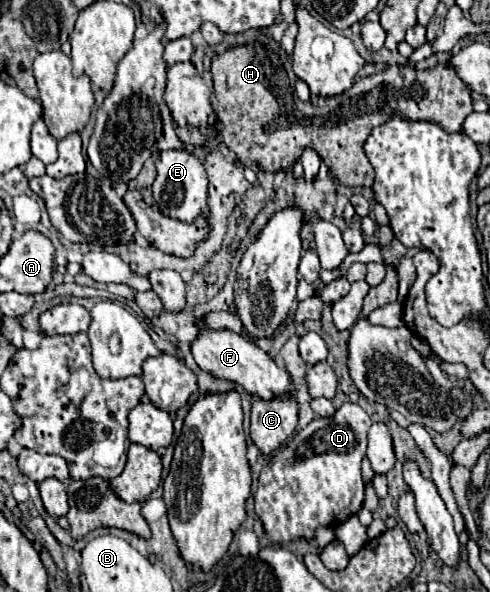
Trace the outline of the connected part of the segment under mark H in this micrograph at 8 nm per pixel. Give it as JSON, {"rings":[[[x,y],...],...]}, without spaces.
{"rings":[[[259,42],[239,44],[215,54],[211,72],[215,84],[213,108],[223,126],[219,138],[235,152],[237,160],[251,158],[263,170],[277,172],[279,168],[291,168],[303,148],[313,146],[343,186],[373,184],[373,166],[359,148],[365,146],[369,132],[393,114],[407,120],[429,120],[447,132],[461,132],[465,116],[473,112],[473,98],[467,84],[447,62],[431,70],[391,66],[385,72],[357,80],[339,96],[309,102],[301,102],[295,94],[289,94],[289,78],[279,54]]]}

